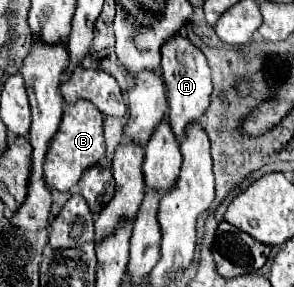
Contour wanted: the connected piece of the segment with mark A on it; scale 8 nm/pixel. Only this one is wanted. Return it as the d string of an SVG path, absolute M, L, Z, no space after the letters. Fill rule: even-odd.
M178 35L178 39L170 39L162 45L162 81L166 85L166 101L168 101L168 123L178 141L186 137L186 127L198 121L210 103L212 79L206 57L194 47L186 37Z

